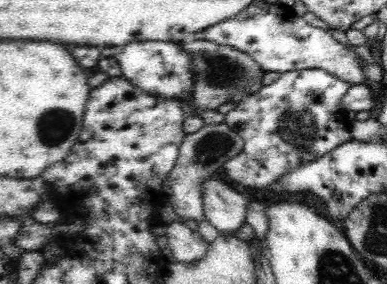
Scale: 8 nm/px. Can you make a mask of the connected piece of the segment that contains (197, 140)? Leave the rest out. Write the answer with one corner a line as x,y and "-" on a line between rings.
220,120
218,123
205,125
198,131
189,133
185,137
185,141
180,147
180,155
178,155
178,163
164,185
162,191
166,193
167,201
170,201
183,222
189,217
193,217
198,221
204,216
203,201
201,198
201,183
205,177
214,173
216,169
222,167
226,161
234,159
242,153
245,142
242,136
232,130
230,124
226,120

